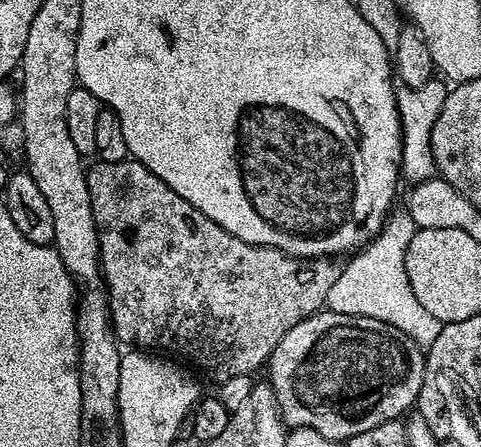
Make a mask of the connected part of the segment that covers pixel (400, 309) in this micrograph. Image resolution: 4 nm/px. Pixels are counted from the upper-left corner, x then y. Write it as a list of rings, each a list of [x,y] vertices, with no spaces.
[[[397,210],[385,220],[385,226],[374,234],[373,240],[365,244],[360,253],[354,254],[348,260],[349,264],[346,262],[342,266],[339,281],[335,281],[333,286],[331,307],[339,313],[375,317],[375,321],[383,321],[411,337],[418,347],[428,349],[435,337],[439,337],[443,325],[438,319],[431,317],[431,313],[427,313],[427,309],[419,305],[415,293],[411,293],[405,258],[407,245],[411,245],[411,237],[415,237],[419,228],[415,221],[411,221],[408,211]]]

